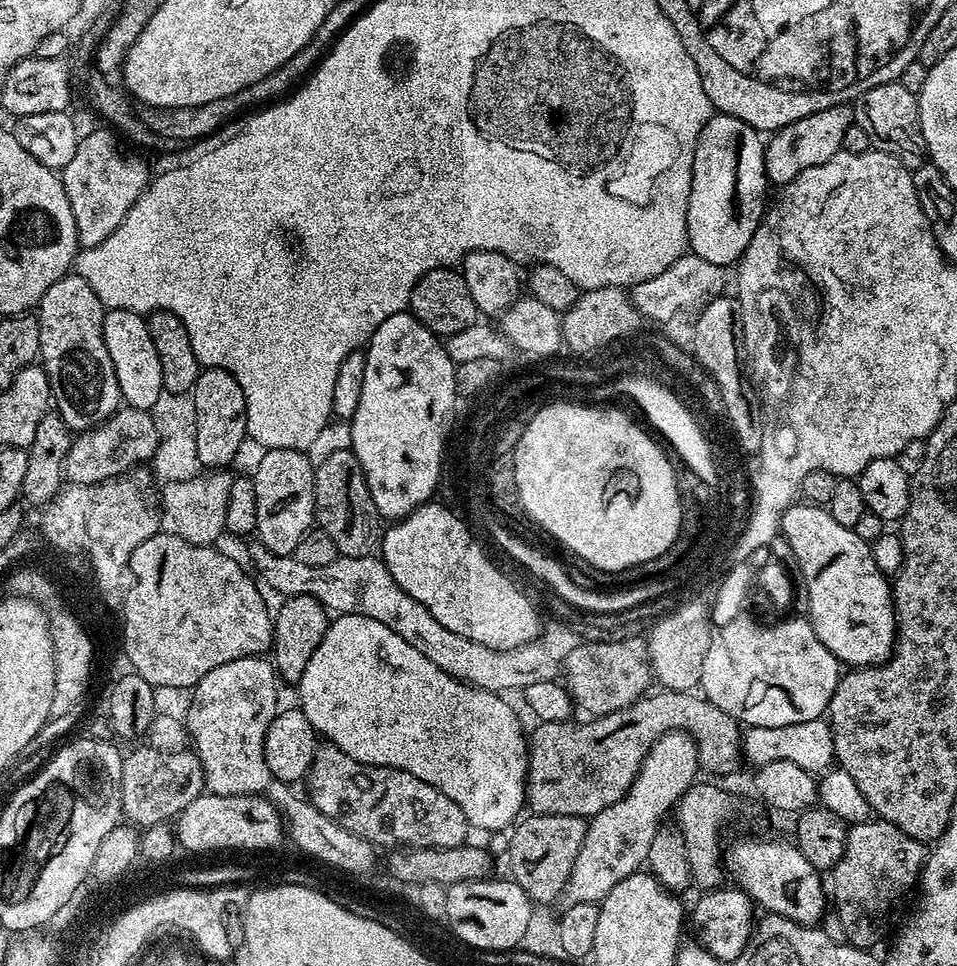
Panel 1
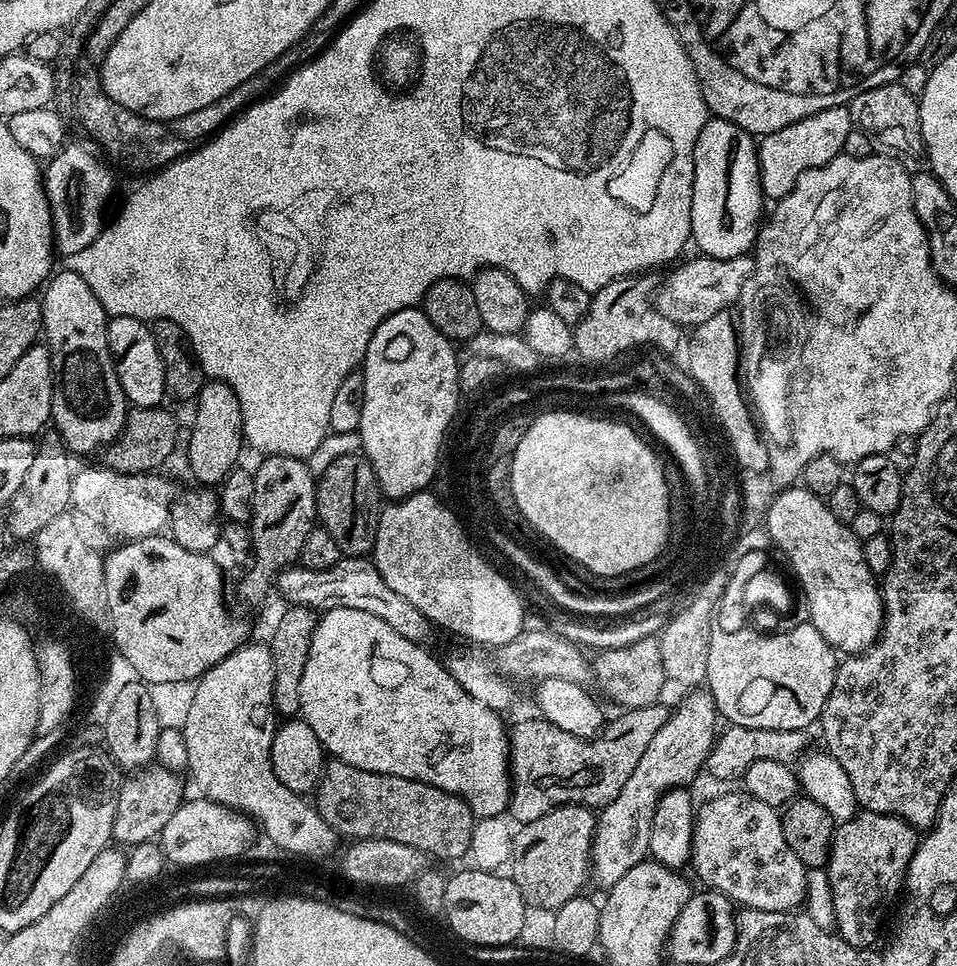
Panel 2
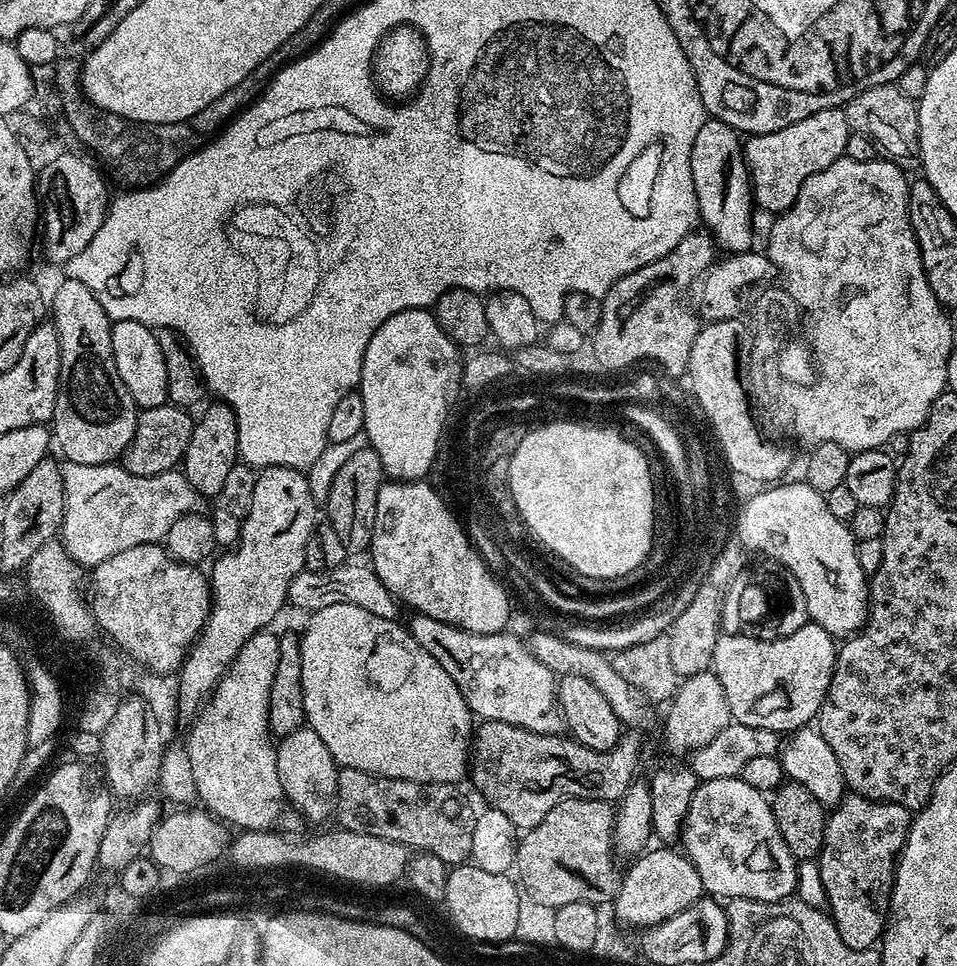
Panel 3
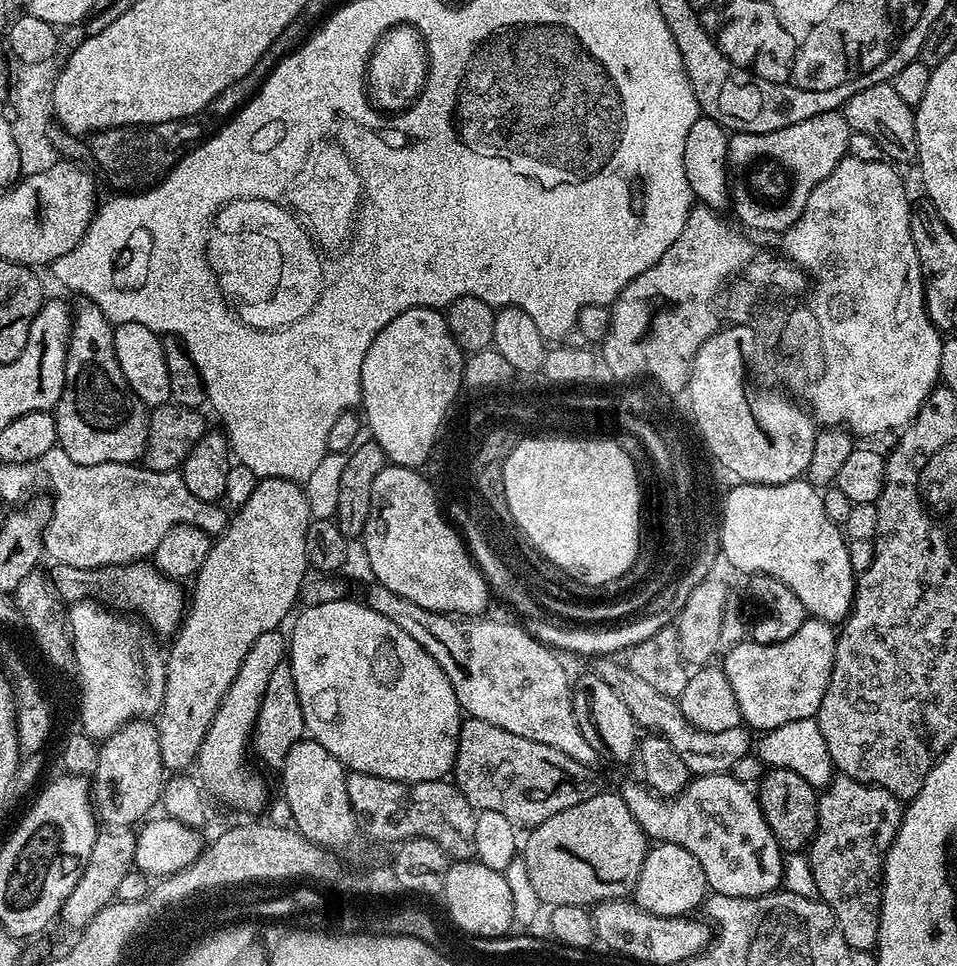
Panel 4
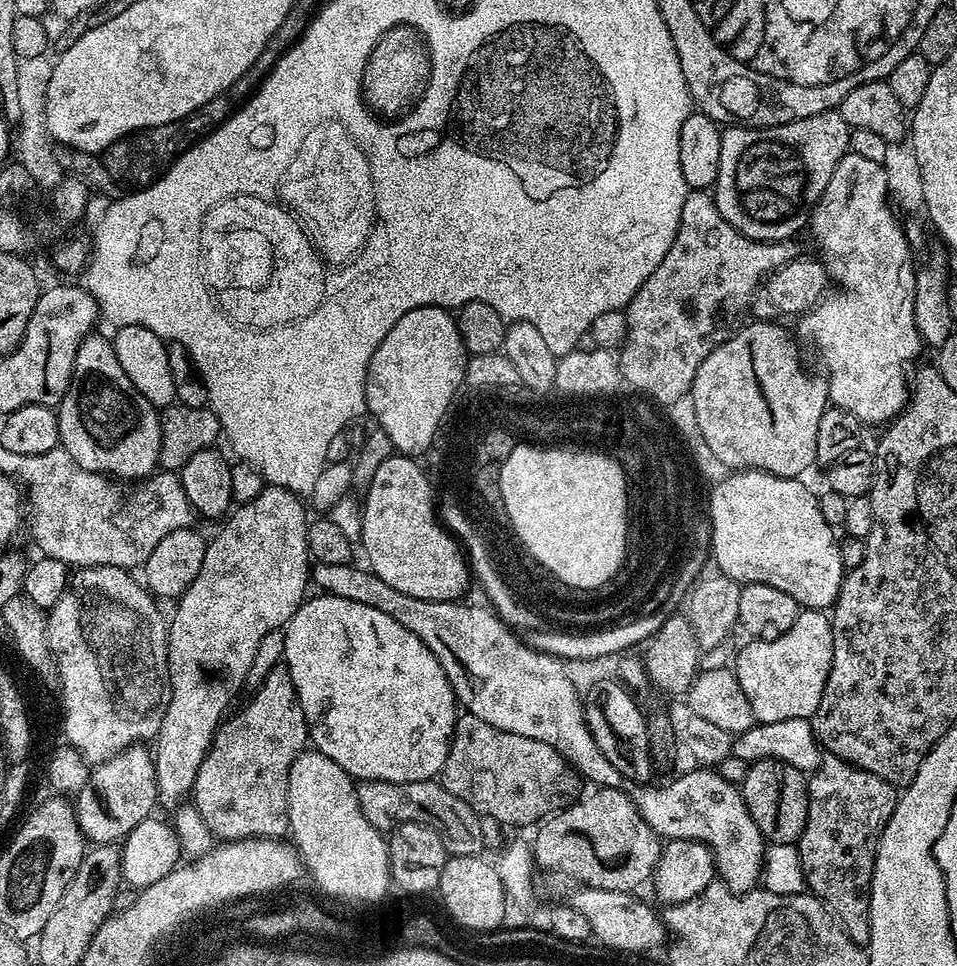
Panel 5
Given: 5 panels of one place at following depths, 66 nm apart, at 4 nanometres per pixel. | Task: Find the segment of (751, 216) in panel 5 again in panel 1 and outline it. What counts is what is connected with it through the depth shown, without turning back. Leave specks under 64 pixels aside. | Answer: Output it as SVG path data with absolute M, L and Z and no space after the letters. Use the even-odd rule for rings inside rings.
M839 104L818 110L818 114L806 114L806 118L798 118L798 122L790 122L790 126L771 133L764 146L764 173L769 181L777 186L789 184L802 170L834 158L834 154L842 151L842 138L853 122L853 109L848 104Z

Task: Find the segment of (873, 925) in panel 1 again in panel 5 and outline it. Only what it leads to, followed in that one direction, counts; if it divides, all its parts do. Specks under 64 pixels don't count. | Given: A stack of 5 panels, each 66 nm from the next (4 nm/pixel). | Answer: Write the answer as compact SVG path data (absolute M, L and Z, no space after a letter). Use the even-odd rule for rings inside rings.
M825 755L816 771L808 776L808 817L798 841L806 888L811 895L819 898L827 906L848 937L861 946L867 945L870 938L868 911L876 848L880 844L884 827L890 822L890 814L894 814L897 799L897 785L886 782L878 778L878 774L870 774L837 756Z

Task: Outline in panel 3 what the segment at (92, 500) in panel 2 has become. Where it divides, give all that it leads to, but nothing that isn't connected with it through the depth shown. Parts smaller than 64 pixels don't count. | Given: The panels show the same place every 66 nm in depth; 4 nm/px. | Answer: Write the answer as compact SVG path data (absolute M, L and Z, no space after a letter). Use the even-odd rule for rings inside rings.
M65 461L63 470L64 518L61 524L60 542L68 555L81 567L93 568L123 550L133 546L154 544L163 541L170 526L178 517L197 511L200 497L190 486L183 471L172 469L158 475L134 475L123 468L123 465L80 464Z

